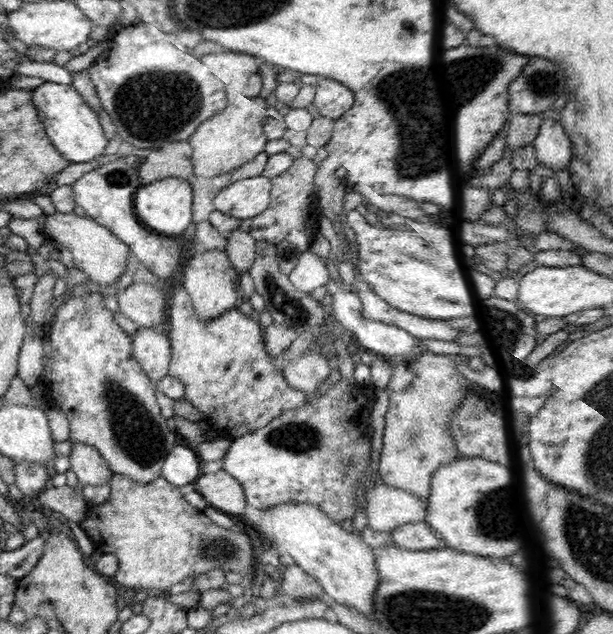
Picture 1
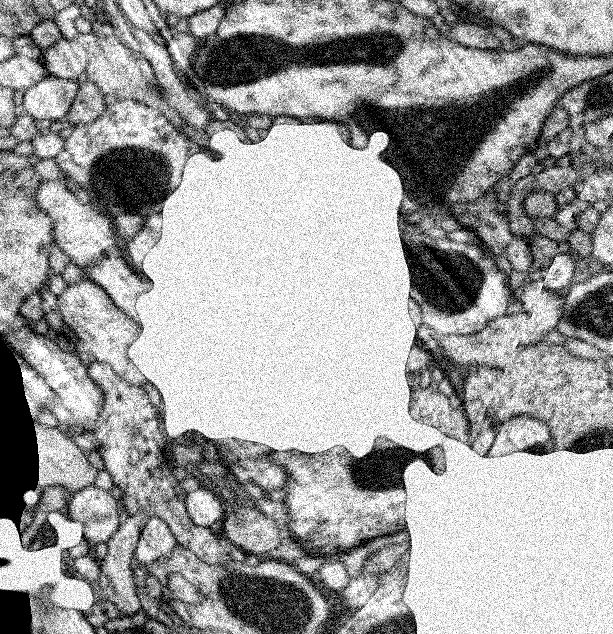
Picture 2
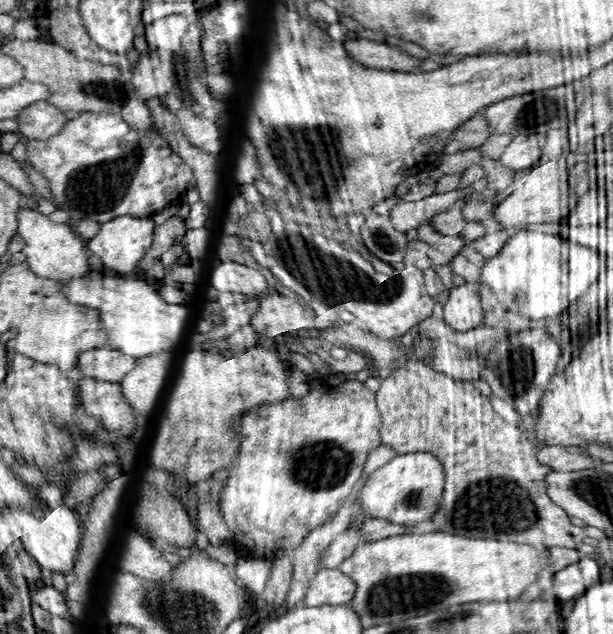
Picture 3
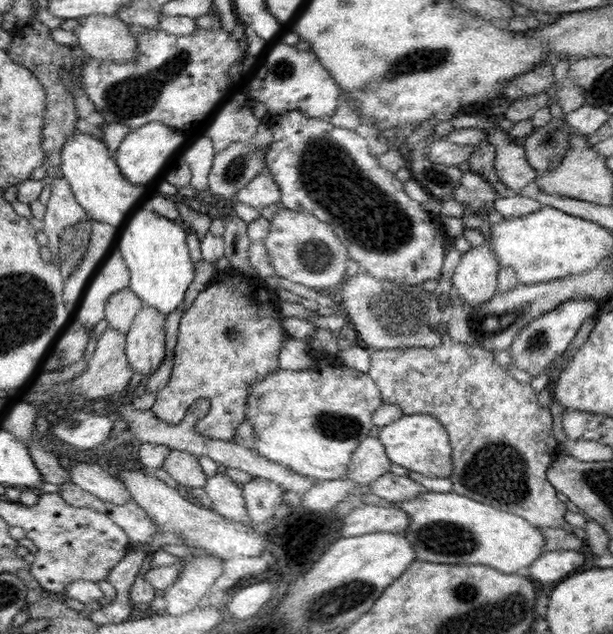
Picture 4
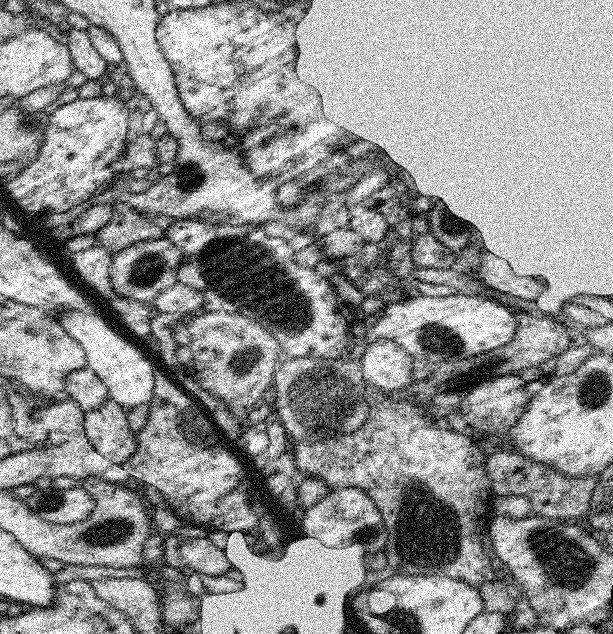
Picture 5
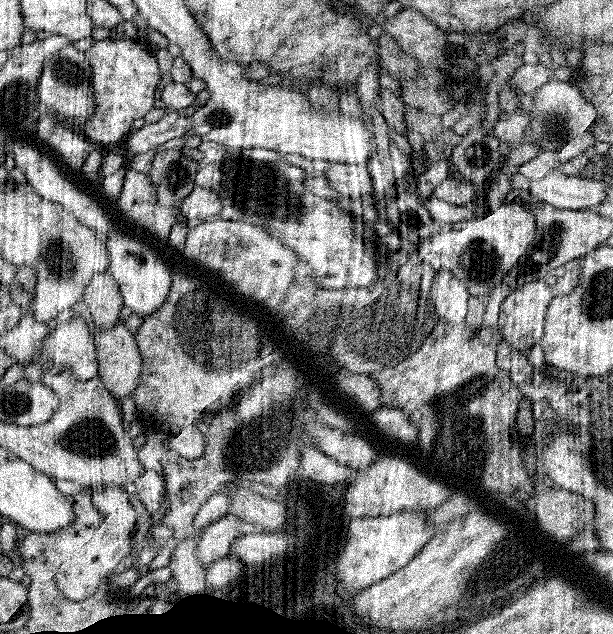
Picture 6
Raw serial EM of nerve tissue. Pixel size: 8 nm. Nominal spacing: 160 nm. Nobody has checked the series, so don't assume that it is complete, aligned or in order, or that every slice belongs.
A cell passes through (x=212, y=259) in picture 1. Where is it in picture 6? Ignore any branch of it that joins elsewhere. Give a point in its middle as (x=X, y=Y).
(x=117, y=361)

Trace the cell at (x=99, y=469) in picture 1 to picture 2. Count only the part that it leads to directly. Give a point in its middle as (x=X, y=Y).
(x=155, y=540)

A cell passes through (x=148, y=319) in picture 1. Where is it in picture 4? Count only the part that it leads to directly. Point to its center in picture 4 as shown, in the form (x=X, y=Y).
(x=120, y=311)

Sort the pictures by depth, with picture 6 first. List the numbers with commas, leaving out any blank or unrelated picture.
6, 5, 4, 3, 2, 1

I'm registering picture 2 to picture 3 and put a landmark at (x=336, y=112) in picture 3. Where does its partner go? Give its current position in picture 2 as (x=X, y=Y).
(x=444, y=95)

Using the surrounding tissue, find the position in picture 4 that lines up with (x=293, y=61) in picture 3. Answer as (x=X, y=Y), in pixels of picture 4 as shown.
(x=382, y=3)

